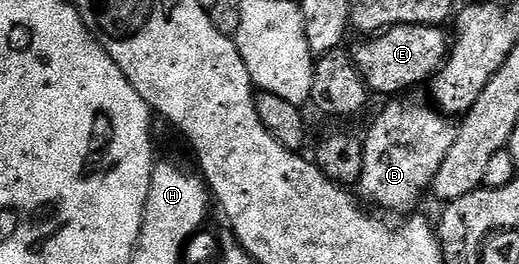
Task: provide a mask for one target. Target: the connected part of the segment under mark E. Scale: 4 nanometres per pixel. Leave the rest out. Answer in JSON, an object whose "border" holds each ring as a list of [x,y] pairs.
{"border":[[[398,25],[365,38],[368,40],[358,44],[354,50],[354,58],[369,92],[396,97],[411,92],[408,90],[419,83],[427,84],[448,58],[450,35],[444,30],[443,26]]]}

